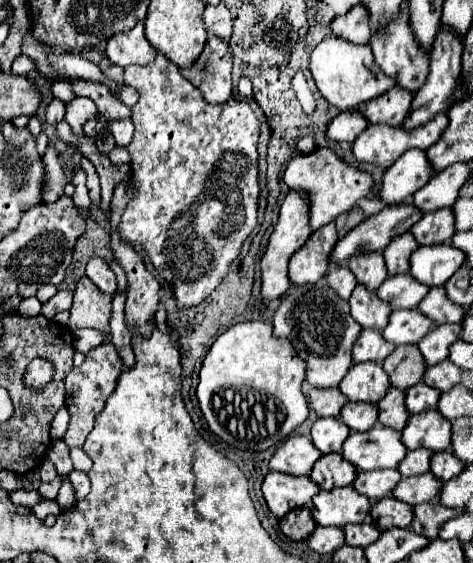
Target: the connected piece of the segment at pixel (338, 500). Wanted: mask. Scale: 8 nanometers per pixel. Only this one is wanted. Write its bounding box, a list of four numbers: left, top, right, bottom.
[313,487,371,527]

